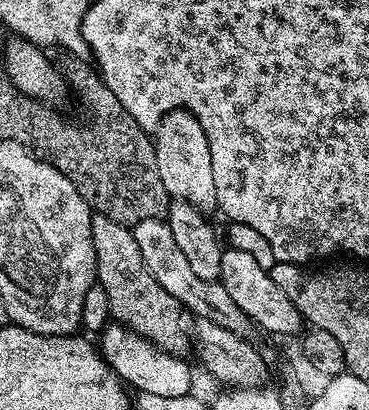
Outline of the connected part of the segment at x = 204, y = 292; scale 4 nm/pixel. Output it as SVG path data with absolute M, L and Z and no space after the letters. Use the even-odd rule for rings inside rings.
M163 218L153 220L141 220L136 226L130 227L131 235L137 240L137 248L141 252L141 260L145 268L169 292L183 305L184 311L190 312L195 318L213 320L213 324L221 324L221 328L229 328L229 332L246 335L249 323L245 312L233 304L233 299L229 297L229 292L220 282L210 282L201 280L201 276L193 276L193 268L185 261L185 256L181 253L181 248L177 248L177 240L173 240L173 232L167 227Z

